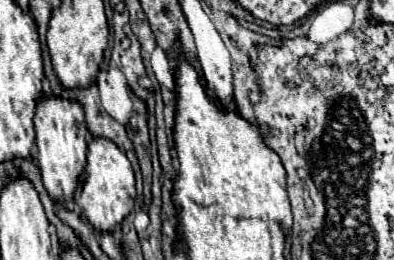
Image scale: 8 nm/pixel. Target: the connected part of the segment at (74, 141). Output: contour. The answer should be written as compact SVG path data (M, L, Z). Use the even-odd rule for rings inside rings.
M43 94L35 108L35 144L37 144L37 162L41 168L43 184L53 200L73 198L77 178L81 168L85 166L85 152L87 152L87 126L85 126L85 112L83 104L77 100L61 98L55 94Z

